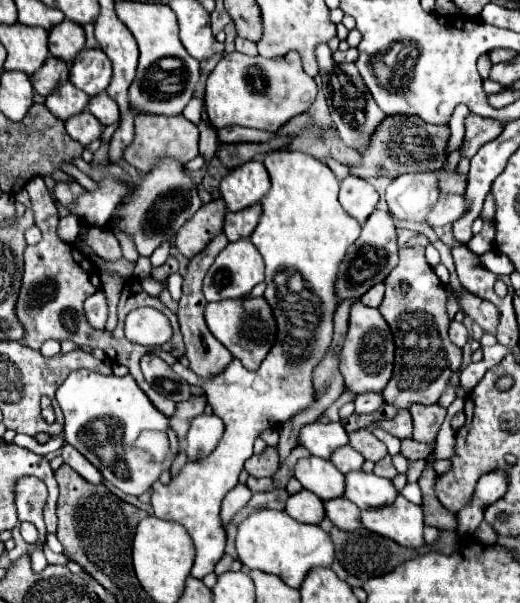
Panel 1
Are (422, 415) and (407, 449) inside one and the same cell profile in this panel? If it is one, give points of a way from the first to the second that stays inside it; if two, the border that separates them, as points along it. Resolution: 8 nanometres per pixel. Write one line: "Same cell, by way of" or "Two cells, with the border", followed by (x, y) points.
Two cells, with the border (413, 437), (416, 441), (419, 441), (420, 443), (430, 444), (433, 448)

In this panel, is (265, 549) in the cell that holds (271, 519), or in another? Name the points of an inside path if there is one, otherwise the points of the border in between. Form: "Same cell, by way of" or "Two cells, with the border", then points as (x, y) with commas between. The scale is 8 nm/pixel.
Same cell, by way of (267, 535)

